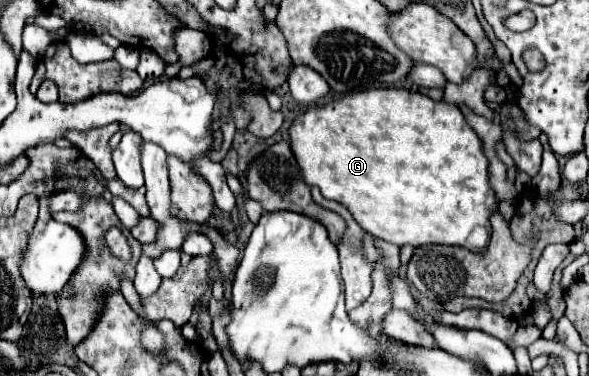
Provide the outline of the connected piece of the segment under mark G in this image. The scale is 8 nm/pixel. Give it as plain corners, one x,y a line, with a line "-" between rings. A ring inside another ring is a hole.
372,87
366,91
358,91
358,93
348,93
336,101
326,103
326,105
314,105
308,111
304,111
302,115
298,115
292,121
288,135
290,135
288,143
290,143
290,149
296,157
296,161
298,161
302,181
310,187
318,187
326,199
346,205
346,209
352,213
354,221
358,221
358,225
366,233
370,233
372,237
384,239
388,243
394,243
398,247
402,247
402,245
420,247
420,245
432,245
432,243
466,245
466,239
472,233
472,229
480,223
488,223
488,217
494,209
496,195
494,195
492,187
488,185
488,159
482,153
482,141
472,131
472,127
466,123
464,115
460,113
460,109
456,105
450,105
444,101
432,101
428,95
424,95
420,91
412,93
408,89
396,89
396,87

